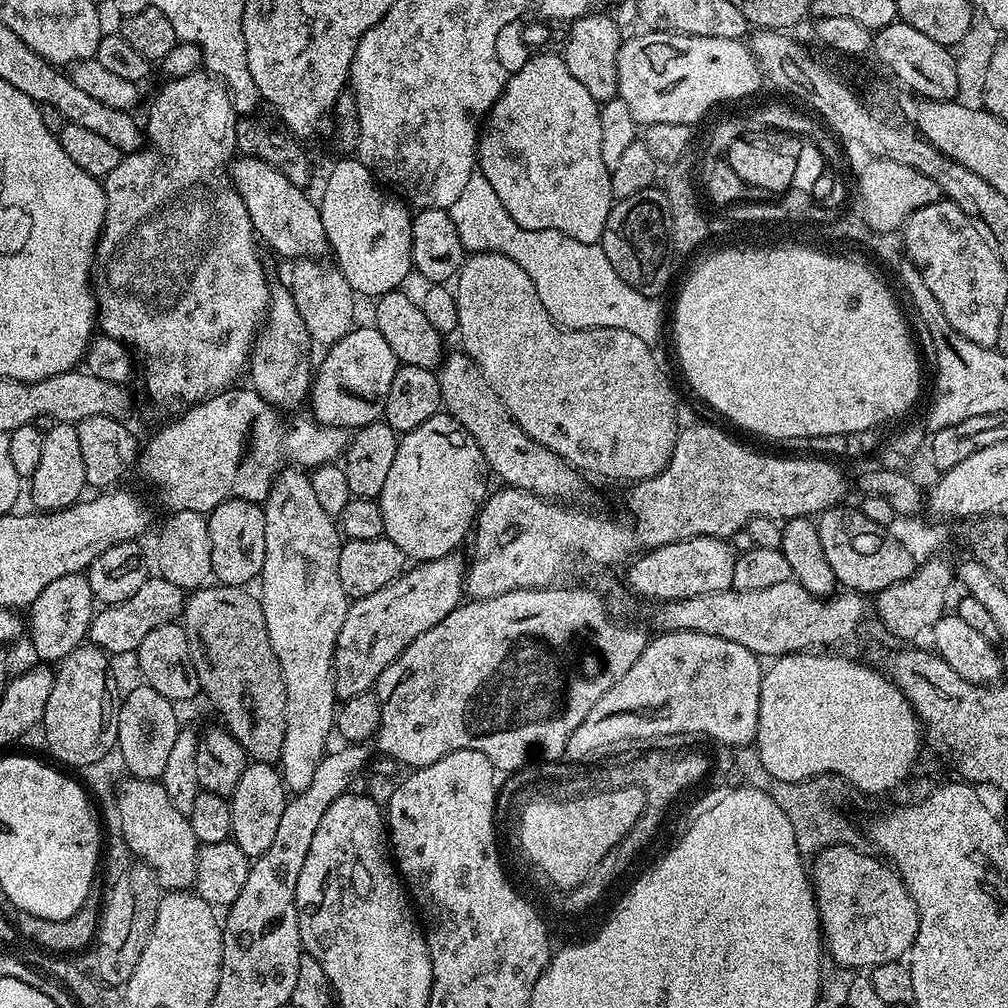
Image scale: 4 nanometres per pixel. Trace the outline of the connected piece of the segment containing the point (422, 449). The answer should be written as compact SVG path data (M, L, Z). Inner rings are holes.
M438 414L422 422L422 426L400 436L398 454L394 454L386 486L382 486L378 503L382 510L384 535L412 562L437 560L457 551L461 547L459 544L469 539L480 509L484 507L490 492L488 480L490 481L490 473L484 463L482 450L478 450L478 442L470 438L468 431L454 417Z

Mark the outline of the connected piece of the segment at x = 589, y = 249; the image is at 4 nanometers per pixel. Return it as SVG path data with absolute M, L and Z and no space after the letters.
M473 174L454 206L447 210L465 250L472 254L502 254L530 274L530 282L534 282L534 290L555 324L574 330L630 330L630 334L638 334L642 342L655 345L664 324L661 301L644 296L626 283L618 270L610 266L610 258L606 258L599 244L578 242L578 238L570 238L558 230L526 230L518 226L518 222L506 214L506 206L502 206L498 194L494 194L494 186L479 174Z

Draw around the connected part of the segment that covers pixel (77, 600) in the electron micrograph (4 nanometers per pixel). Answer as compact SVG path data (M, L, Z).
M75 572L66 574L66 578L54 578L38 598L30 605L32 617L27 617L30 629L30 641L37 657L44 662L65 660L76 648L88 638L88 627L94 615L94 597L87 575Z

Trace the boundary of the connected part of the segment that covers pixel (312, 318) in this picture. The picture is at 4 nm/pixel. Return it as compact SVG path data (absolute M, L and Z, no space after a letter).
M323 259L298 260L291 265L292 284L290 291L294 302L298 306L298 314L306 324L312 344L331 346L343 338L354 327L352 319L356 316L357 297L351 290L349 282L340 273L336 266L325 262Z

